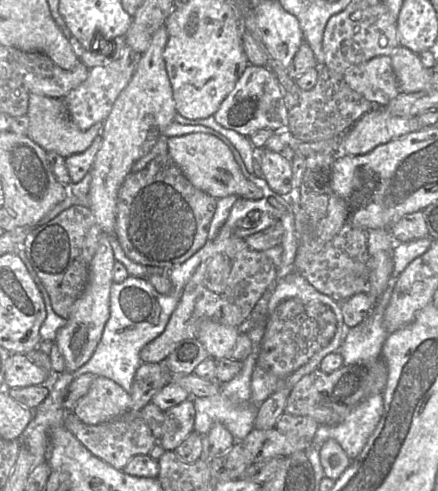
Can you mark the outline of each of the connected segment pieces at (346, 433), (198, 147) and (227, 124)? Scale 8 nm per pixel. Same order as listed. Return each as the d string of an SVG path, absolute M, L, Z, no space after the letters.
M383 394L370 396L356 406L342 423L335 426L320 425L315 433L311 446L315 449L320 449L327 440L334 439L340 444L348 457L353 460L361 453L369 436L377 427L382 417L383 410Z
M189 133L168 137L168 153L197 189L216 199L236 195L250 200L259 200L263 191L241 172L229 147L219 138L206 133Z
M249 64L213 116L224 128L247 137L262 128L279 133L288 127L288 110L283 90L275 74L266 66Z

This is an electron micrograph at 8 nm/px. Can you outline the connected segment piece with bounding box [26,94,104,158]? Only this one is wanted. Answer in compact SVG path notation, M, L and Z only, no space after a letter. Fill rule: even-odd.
M30 94L26 114L29 119L27 135L47 152L54 151L64 158L85 151L101 133L104 122L99 122L87 130L79 129L71 120L62 98Z

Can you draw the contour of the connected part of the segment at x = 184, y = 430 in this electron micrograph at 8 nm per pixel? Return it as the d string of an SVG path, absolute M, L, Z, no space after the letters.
M192 398L164 411L164 432L158 444L166 451L174 451L194 431L195 415Z

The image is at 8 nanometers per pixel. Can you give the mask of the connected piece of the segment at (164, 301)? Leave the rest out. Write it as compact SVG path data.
M208 239L206 244L189 259L168 272L172 288L167 295L160 294L145 278L129 275L124 282L113 282L110 290L110 317L92 357L75 372L65 371L60 374L59 381L70 383L83 374L92 373L113 380L130 393L136 371L142 364L140 351L165 330L172 313L178 306L186 284L200 263L206 259L211 243L212 241Z

